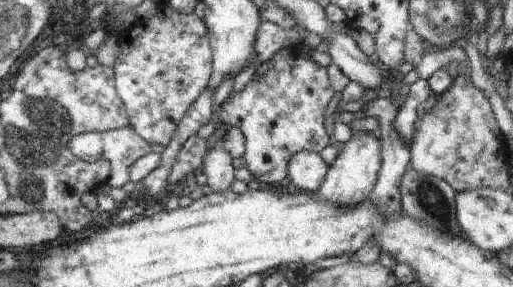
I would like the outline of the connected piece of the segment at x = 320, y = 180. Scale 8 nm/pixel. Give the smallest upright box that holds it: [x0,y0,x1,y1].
[290,152,330,192]

